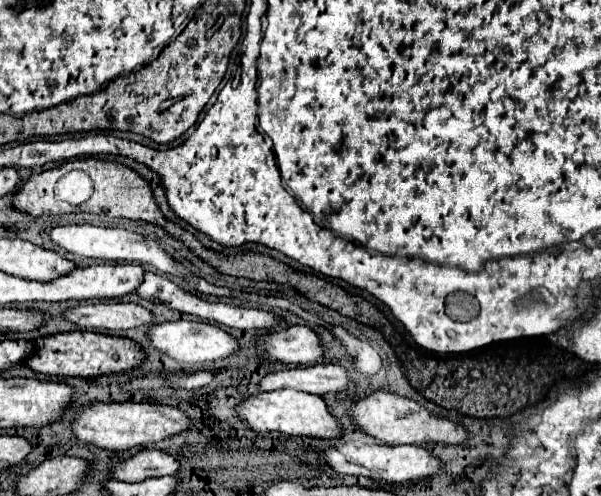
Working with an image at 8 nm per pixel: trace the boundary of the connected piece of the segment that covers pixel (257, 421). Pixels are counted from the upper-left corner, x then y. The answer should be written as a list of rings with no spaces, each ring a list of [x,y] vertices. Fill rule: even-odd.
[[[275,390],[275,392],[261,392],[259,396],[249,398],[237,410],[237,414],[249,422],[255,432],[281,432],[287,436],[307,436],[327,442],[337,442],[343,436],[343,428],[339,420],[327,410],[327,404],[321,396],[297,392],[297,390]]]

